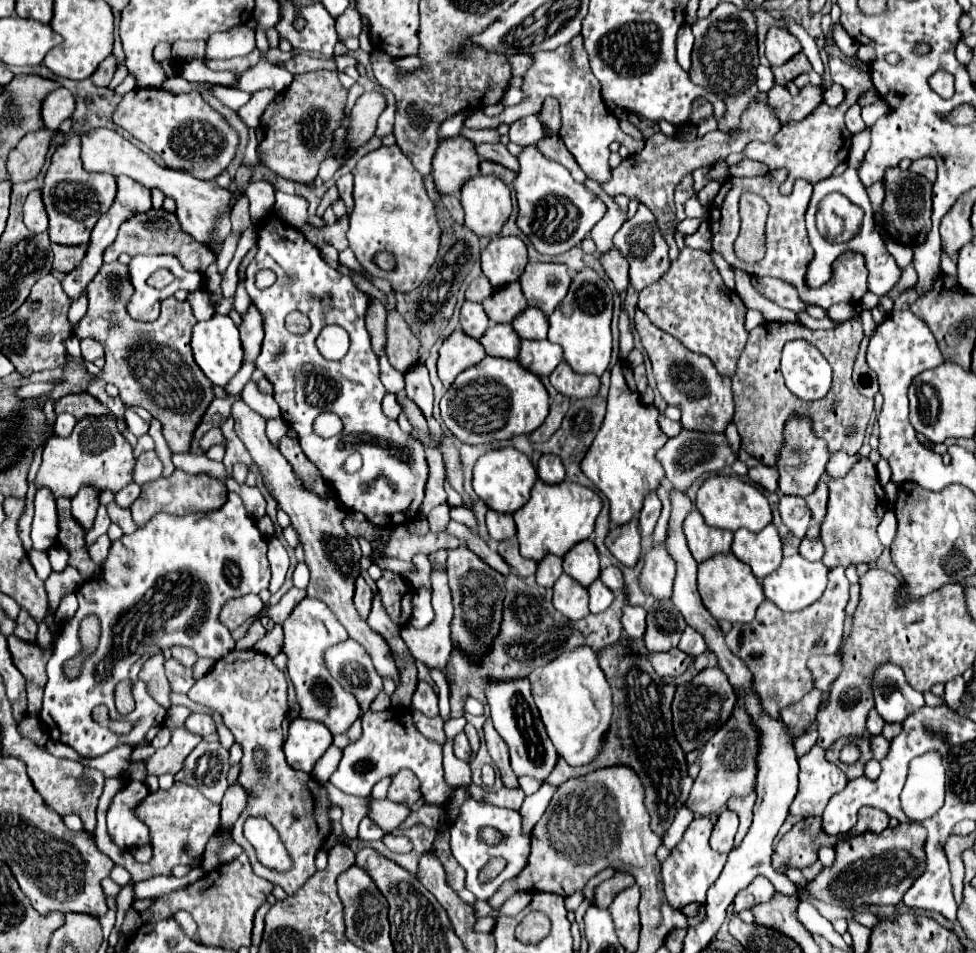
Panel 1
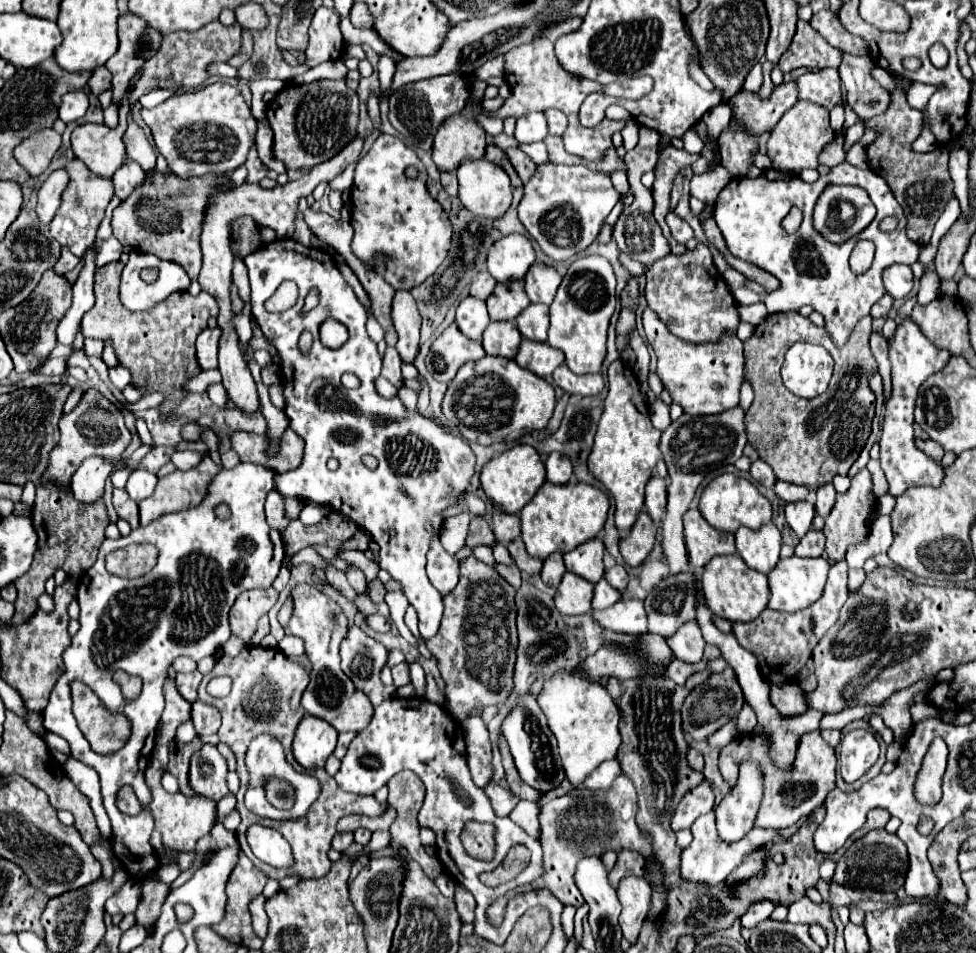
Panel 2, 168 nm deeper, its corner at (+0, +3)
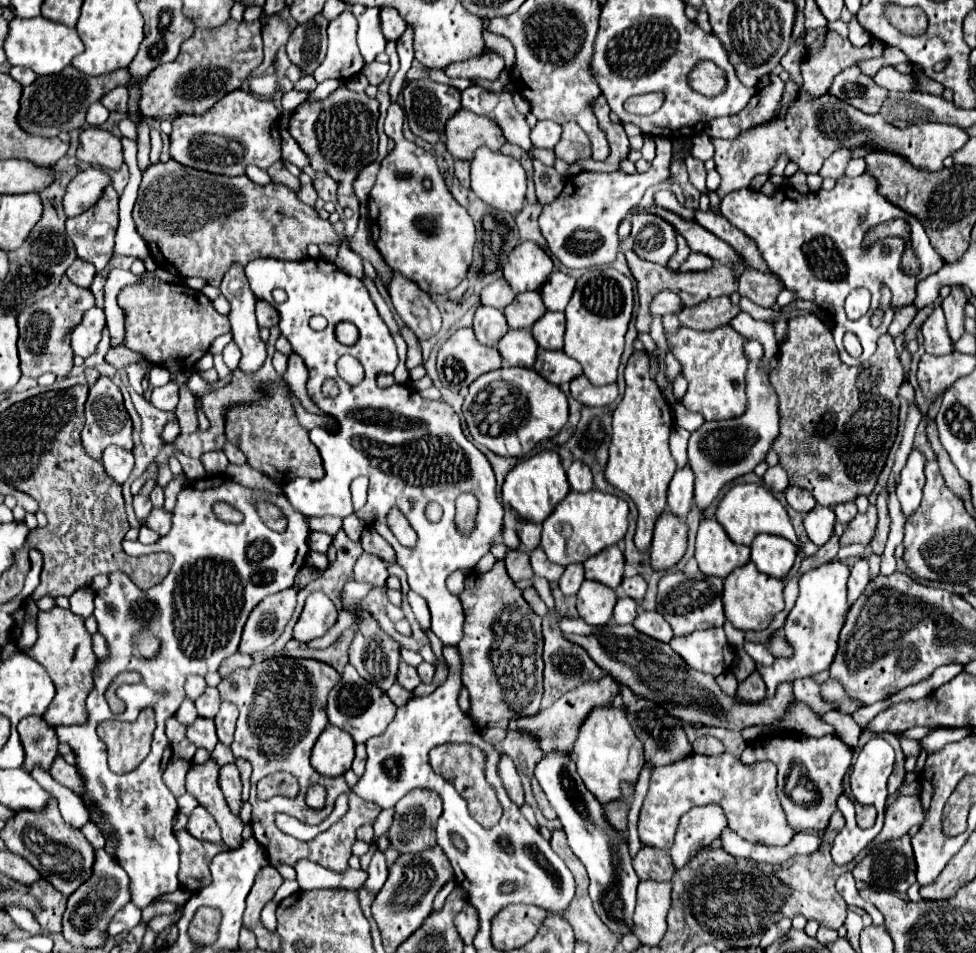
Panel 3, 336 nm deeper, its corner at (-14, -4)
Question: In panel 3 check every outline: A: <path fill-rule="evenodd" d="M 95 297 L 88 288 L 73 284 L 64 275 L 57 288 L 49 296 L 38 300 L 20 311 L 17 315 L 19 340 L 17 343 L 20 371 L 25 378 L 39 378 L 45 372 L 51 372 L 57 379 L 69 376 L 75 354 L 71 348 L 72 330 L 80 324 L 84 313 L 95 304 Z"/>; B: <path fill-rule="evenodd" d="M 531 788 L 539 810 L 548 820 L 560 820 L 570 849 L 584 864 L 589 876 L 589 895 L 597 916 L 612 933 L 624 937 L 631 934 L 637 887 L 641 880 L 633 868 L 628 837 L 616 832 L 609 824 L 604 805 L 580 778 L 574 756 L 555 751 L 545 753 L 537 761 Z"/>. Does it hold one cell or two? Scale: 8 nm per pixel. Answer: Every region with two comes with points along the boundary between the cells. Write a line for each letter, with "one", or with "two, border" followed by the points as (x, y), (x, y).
A: one
B: two, border (534, 777), (545, 797), (557, 817)

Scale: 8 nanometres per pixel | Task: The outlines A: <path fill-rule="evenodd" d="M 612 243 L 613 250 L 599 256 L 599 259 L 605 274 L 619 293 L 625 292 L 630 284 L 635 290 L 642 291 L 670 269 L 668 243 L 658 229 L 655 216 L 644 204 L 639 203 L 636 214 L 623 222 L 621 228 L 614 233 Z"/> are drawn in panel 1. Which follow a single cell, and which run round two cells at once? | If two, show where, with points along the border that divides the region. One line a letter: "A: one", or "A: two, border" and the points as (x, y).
A: two, border (613, 248), (615, 247), (626, 260), (628, 264), (628, 279), (631, 283)

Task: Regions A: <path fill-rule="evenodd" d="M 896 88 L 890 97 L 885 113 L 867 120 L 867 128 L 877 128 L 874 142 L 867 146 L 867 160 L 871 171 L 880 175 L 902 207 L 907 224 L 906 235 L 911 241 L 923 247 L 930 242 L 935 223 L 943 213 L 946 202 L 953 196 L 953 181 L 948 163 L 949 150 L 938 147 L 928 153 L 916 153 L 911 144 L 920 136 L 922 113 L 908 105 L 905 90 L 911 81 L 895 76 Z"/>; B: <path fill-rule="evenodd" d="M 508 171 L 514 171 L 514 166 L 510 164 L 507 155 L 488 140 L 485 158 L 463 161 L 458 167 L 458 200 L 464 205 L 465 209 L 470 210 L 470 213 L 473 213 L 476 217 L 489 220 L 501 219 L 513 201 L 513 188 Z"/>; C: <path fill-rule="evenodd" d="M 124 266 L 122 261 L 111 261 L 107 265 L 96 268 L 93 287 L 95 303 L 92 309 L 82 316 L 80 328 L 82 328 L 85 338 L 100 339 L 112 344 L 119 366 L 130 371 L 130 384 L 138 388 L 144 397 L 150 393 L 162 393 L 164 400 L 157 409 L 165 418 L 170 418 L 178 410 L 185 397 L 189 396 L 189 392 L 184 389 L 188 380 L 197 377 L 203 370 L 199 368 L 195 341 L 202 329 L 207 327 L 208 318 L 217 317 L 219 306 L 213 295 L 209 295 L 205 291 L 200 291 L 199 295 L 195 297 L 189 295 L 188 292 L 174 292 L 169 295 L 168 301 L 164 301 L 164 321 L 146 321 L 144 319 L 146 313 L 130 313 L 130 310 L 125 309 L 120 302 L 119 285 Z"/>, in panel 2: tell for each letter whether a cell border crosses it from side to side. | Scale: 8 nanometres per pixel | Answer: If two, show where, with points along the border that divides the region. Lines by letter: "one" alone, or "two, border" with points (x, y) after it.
A: one
B: two, border (484, 158), (498, 164), (507, 175)
C: one

